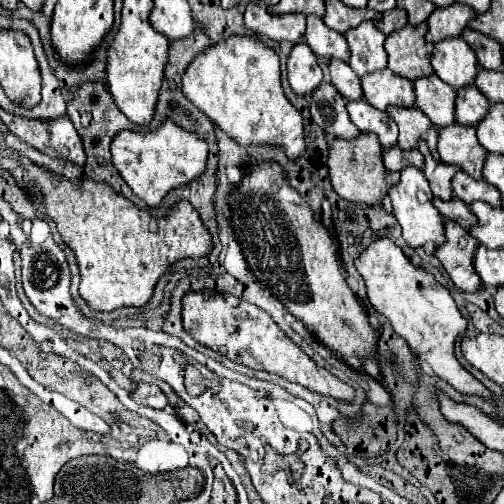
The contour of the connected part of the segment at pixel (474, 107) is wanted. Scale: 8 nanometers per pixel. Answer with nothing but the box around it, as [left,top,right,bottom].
[455,84,491,126]

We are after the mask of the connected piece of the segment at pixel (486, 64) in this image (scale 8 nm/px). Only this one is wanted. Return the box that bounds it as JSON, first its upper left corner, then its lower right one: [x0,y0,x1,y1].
[461,28,503,70]

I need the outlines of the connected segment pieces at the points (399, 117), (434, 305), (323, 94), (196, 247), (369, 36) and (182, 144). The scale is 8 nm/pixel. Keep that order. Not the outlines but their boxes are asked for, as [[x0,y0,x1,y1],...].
[[387,106,439,160],[355,238,491,398],[311,82,361,142],[1,158,213,312],[343,22,387,76],[111,120,209,208]]

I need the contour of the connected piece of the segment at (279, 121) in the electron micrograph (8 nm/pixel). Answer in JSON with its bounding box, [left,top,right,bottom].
[183,34,305,158]

